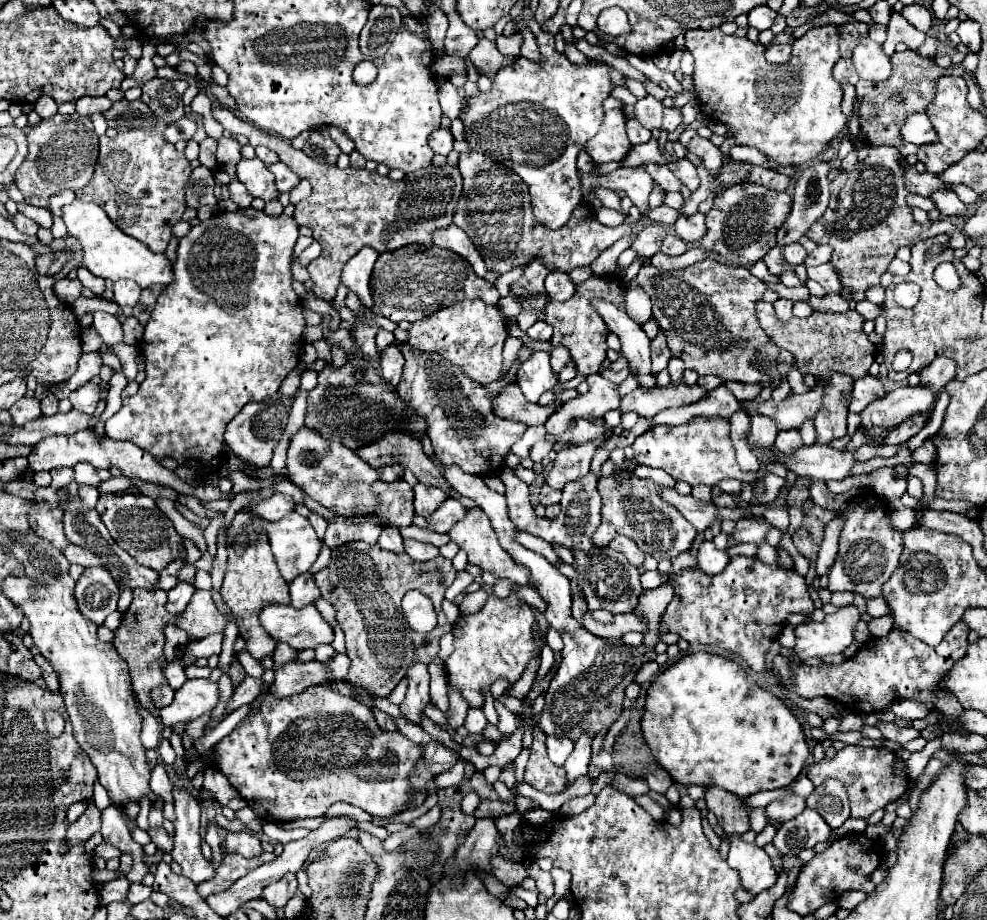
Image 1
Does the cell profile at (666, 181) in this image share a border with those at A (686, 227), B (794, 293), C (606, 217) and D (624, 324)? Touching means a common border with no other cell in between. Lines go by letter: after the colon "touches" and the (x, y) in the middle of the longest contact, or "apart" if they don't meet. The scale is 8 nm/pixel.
A: apart
B: apart
C: apart
D: apart

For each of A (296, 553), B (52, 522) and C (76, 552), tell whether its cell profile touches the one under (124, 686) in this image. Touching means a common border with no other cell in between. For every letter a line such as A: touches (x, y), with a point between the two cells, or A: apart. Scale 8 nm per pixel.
A: apart
B: touches (46, 540)
C: touches (66, 558)

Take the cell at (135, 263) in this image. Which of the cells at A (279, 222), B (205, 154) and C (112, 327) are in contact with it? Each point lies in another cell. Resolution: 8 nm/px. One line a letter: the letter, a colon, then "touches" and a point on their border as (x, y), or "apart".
A: touches (172, 274)
B: apart
C: apart

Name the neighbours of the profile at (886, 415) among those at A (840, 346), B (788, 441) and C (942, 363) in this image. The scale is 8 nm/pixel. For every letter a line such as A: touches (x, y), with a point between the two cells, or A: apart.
A: apart
B: apart
C: touches (930, 387)

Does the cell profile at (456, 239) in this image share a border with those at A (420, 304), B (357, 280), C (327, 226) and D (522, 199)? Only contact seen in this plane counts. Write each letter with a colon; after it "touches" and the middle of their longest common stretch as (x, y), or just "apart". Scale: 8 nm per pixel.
A: touches (462, 258)
B: apart
C: touches (437, 230)
D: touches (473, 243)

